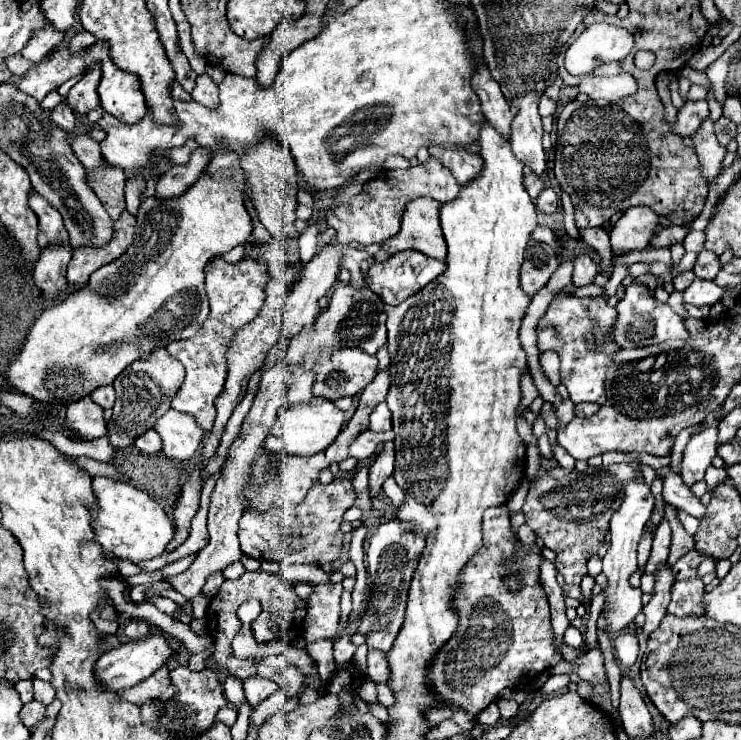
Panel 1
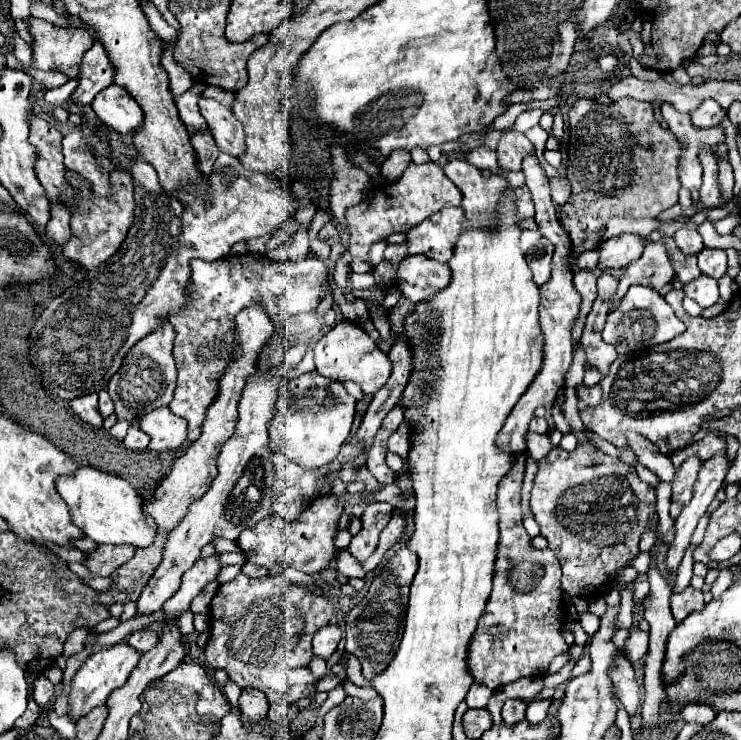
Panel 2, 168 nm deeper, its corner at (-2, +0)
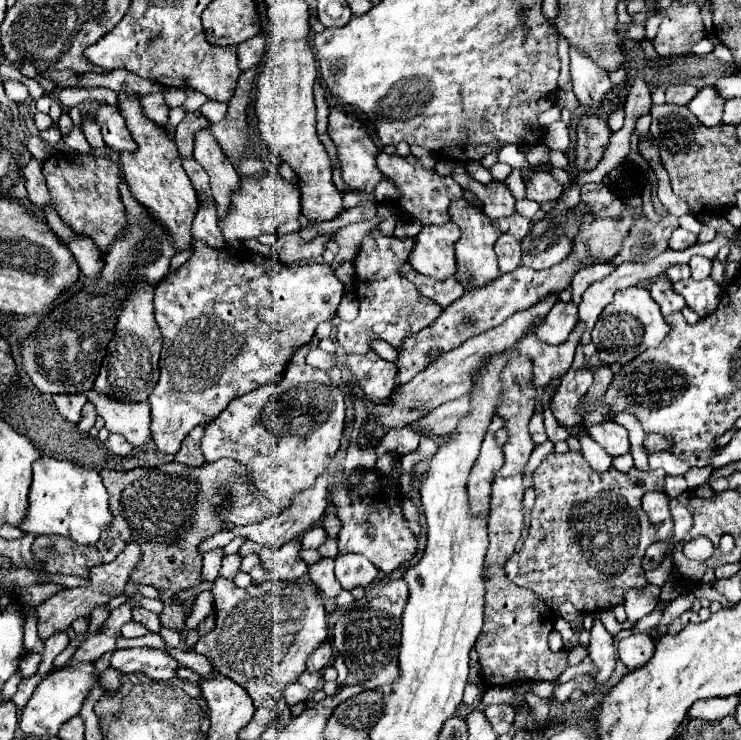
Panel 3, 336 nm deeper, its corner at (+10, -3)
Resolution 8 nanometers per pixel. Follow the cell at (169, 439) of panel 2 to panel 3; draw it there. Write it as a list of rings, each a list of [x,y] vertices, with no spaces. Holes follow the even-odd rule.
[[[94,390],[84,392],[84,396],[94,404],[96,414],[106,422],[108,432],[122,434],[132,446],[150,440],[148,402],[120,402]]]

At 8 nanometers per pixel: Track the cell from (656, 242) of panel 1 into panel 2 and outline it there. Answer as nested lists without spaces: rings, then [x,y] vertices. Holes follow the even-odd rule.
[[[680,229],[674,235],[676,247],[684,253],[684,255],[696,255],[704,245],[702,245],[702,237],[696,229]]]

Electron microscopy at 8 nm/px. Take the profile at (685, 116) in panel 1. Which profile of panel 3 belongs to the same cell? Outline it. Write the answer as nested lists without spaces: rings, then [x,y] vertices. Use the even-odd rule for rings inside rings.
[[[706,86],[694,96],[688,108],[692,114],[698,116],[700,122],[704,122],[704,126],[716,126],[722,122],[724,98],[712,86]]]

